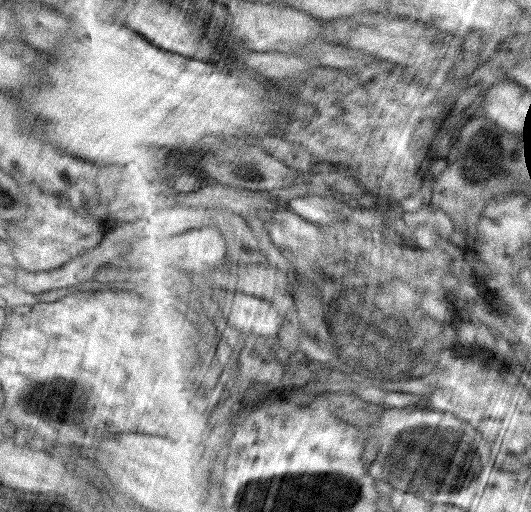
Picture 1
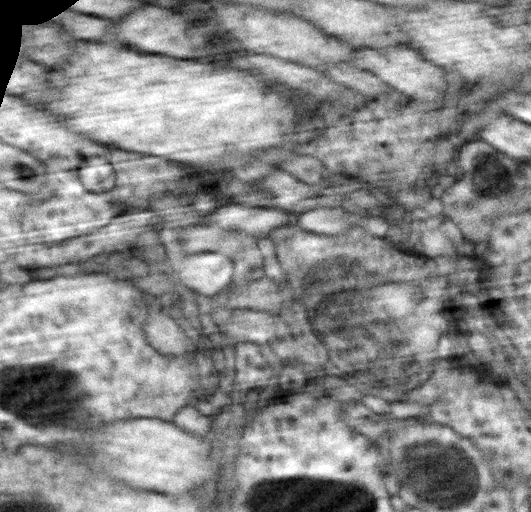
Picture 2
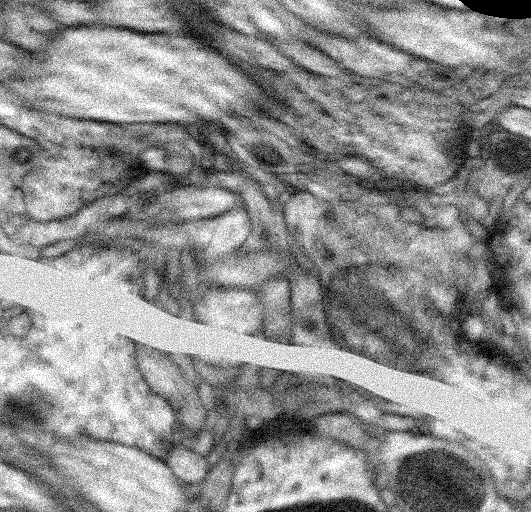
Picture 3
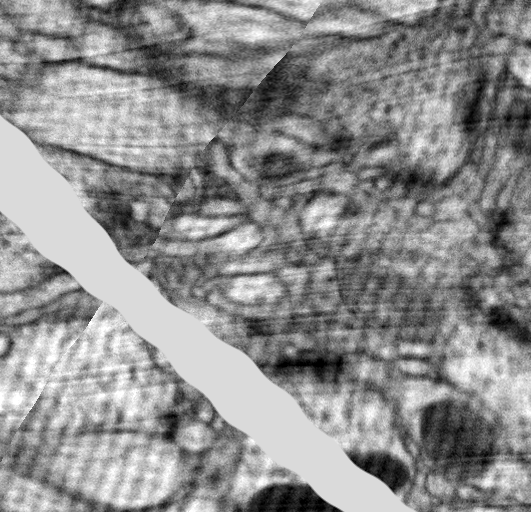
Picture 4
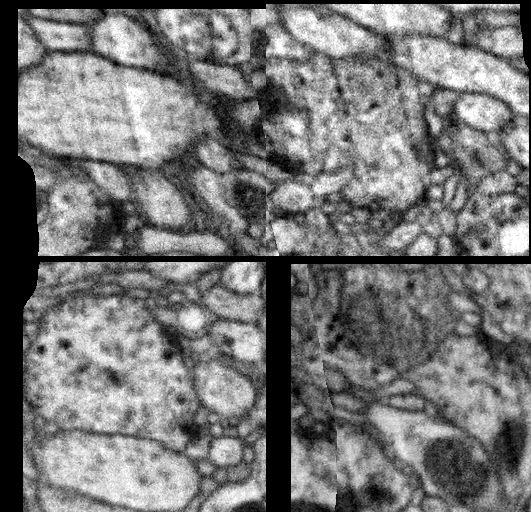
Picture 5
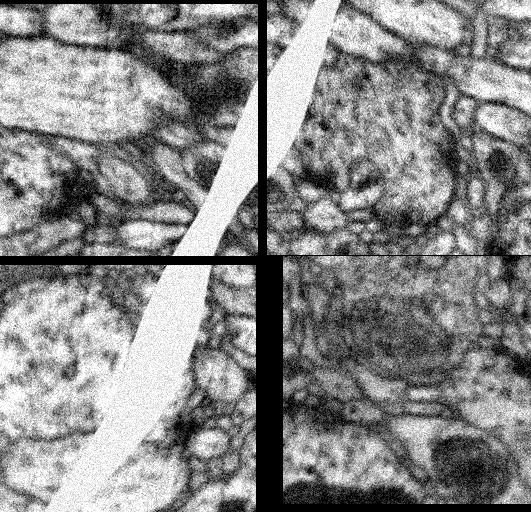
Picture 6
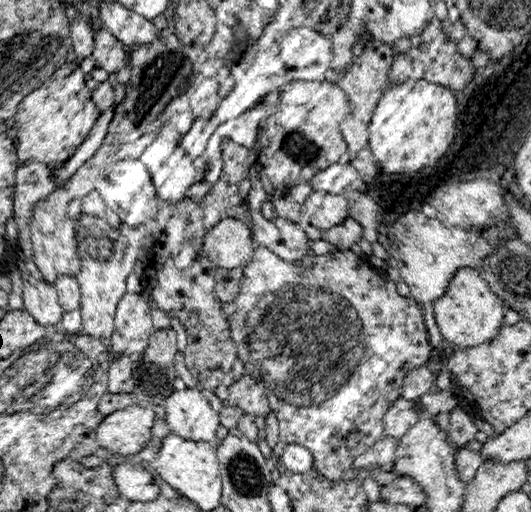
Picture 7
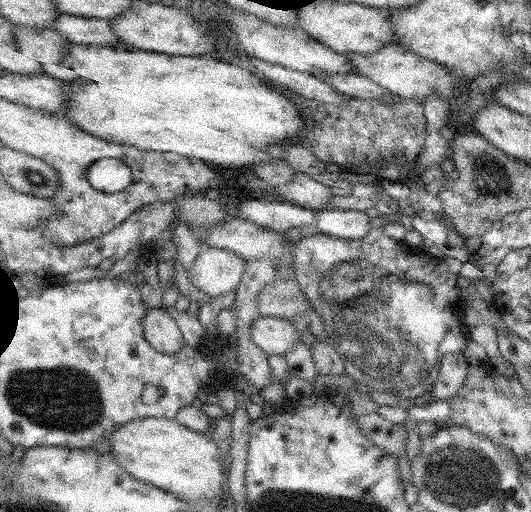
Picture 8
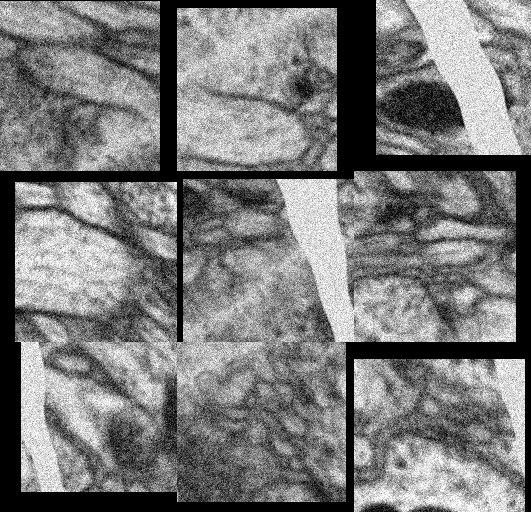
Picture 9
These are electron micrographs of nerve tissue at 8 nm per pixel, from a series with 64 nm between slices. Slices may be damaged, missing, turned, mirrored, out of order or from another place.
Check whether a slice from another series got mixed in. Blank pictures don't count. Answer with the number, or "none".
7

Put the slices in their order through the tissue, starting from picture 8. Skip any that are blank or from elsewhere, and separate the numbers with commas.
8, 2, 1, 3, 4, 6, 5, 9

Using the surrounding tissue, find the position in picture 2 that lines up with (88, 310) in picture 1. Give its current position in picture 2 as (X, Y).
(80, 292)

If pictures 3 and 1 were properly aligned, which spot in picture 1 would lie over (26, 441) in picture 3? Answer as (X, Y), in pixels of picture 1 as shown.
(59, 430)

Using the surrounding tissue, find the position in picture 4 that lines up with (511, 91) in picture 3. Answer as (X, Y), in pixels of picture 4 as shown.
(528, 25)

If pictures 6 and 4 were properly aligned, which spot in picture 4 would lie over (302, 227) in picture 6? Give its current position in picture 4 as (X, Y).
(310, 193)

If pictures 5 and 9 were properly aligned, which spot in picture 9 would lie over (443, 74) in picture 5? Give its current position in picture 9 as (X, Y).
(93, 89)

